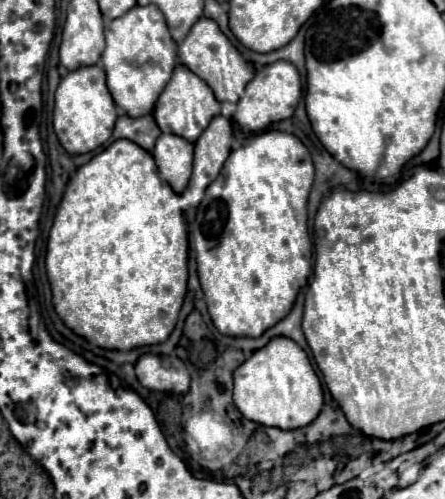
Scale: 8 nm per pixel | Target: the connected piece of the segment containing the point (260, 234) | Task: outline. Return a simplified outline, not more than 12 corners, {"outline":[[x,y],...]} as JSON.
{"outline":[[299,138],[233,150],[191,224],[221,334],[259,338],[311,274]]}

